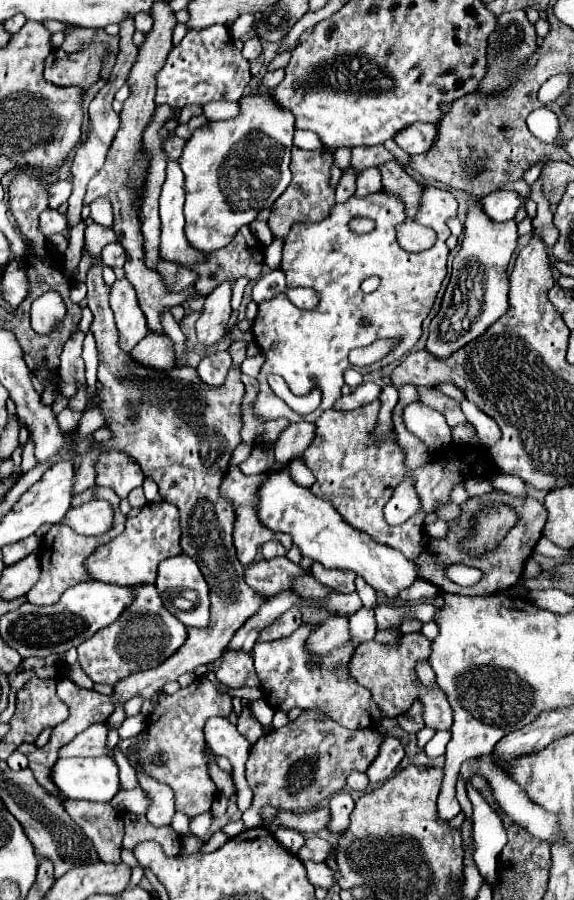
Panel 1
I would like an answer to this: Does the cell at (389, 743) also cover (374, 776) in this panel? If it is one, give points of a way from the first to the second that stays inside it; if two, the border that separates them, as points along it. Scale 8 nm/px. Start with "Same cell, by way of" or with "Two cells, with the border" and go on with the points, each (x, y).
Same cell, by way of (384, 760)

